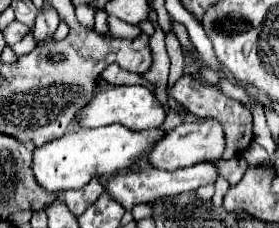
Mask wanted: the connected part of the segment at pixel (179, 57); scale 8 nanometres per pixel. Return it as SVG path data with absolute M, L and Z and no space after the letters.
M174 33L165 35L166 50L170 58L170 73L168 77L168 87L172 87L175 82L183 75L185 67L183 52L180 43Z

